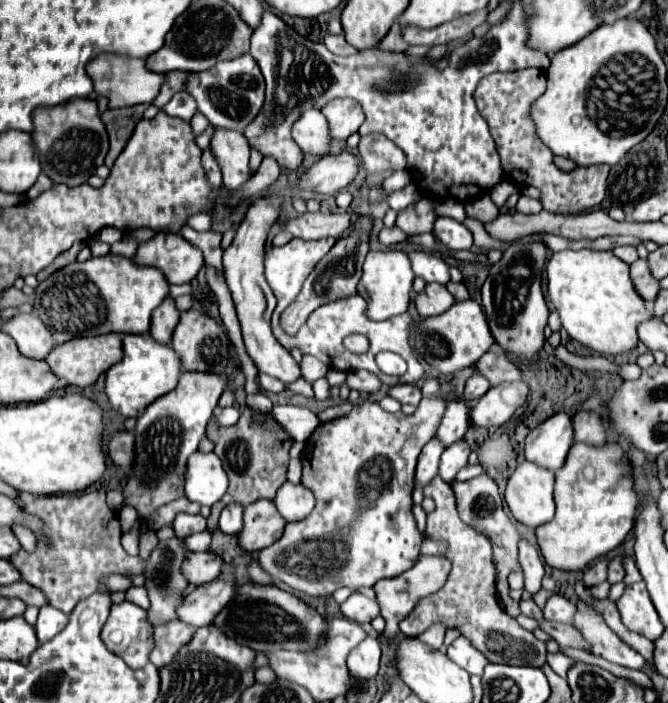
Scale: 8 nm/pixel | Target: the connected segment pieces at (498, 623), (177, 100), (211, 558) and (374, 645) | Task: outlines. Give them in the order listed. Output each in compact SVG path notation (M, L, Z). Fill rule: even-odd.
M435 476L427 486L423 486L423 492L435 500L435 510L427 514L425 534L427 538L449 542L449 550L445 556L453 562L453 568L445 586L439 592L423 598L415 606L415 610L399 622L399 630L405 636L413 638L419 636L433 622L445 622L447 628L457 628L463 636L467 636L489 658L489 662L541 668L547 662L545 642L537 640L531 632L523 630L515 618L501 610L497 602L491 542L459 518L453 490L441 480L441 476Z
M179 92L179 94L175 94L169 102L167 102L167 106L163 108L167 114L171 114L171 116L179 116L179 118L183 118L183 120L191 120L191 116L195 114L195 104L193 104L193 100L189 98L189 94L185 94L185 92Z
M195 552L185 558L185 578L195 584L205 584L221 574L223 558L215 552Z
M369 636L359 646L355 646L347 658L349 672L359 680L369 680L377 674L381 662L381 646L379 642Z

